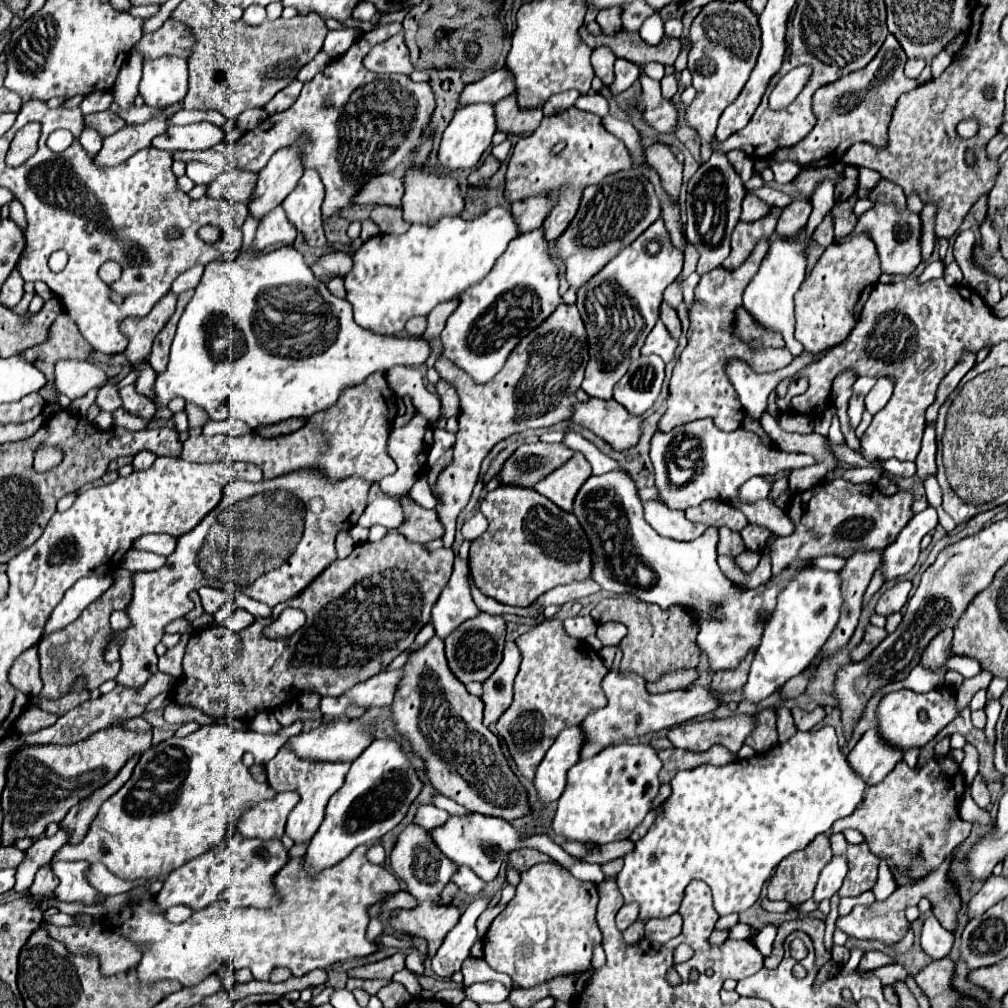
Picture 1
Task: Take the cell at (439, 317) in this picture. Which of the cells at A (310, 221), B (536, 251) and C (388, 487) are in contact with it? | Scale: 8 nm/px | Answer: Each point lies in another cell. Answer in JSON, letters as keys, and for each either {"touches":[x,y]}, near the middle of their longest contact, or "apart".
{"A":"apart","B":{"touches":[449,316]},"C":"apart"}

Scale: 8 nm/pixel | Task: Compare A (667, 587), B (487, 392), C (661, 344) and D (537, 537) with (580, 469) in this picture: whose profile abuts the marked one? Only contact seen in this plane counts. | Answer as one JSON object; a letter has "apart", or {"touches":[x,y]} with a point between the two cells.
{"A":{"touches":[578,491]},"B":"apart","C":"apart","D":{"touches":[551,501]}}

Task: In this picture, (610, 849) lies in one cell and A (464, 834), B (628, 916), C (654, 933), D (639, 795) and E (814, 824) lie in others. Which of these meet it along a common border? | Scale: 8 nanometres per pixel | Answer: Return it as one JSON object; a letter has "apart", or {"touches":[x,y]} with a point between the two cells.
{"A":{"touches":[592,862]},"B":"apart","C":"apart","D":{"touches":[611,841]},"E":{"touches":[630,851]}}

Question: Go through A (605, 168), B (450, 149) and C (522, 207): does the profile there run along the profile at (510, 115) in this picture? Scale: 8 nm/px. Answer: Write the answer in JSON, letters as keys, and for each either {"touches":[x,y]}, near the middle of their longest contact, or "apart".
{"A":{"touches":[537,126]},"B":{"touches":[494,117]},"C":"apart"}

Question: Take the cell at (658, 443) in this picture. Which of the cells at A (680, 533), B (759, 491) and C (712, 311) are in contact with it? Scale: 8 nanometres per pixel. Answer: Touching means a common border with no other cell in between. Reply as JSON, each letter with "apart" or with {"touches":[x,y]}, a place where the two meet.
{"A":{"touches":[669,505]},"B":{"touches":[743,484]},"C":{"touches":[695,420]}}

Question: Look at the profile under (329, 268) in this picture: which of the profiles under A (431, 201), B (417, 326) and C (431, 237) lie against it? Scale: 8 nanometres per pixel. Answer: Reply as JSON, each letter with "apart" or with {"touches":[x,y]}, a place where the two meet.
{"A":"apart","B":"apart","C":{"touches":[352,266]}}

